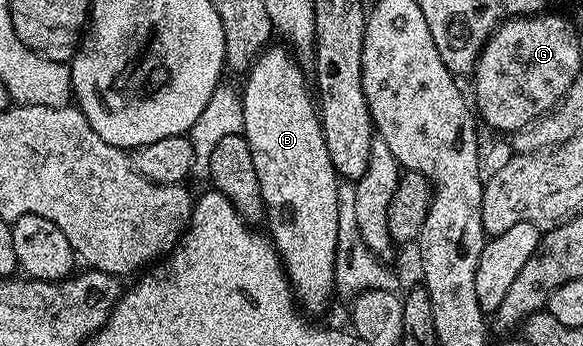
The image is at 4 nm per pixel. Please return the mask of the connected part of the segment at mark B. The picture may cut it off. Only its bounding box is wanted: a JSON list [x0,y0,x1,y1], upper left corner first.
[242,45,342,315]

